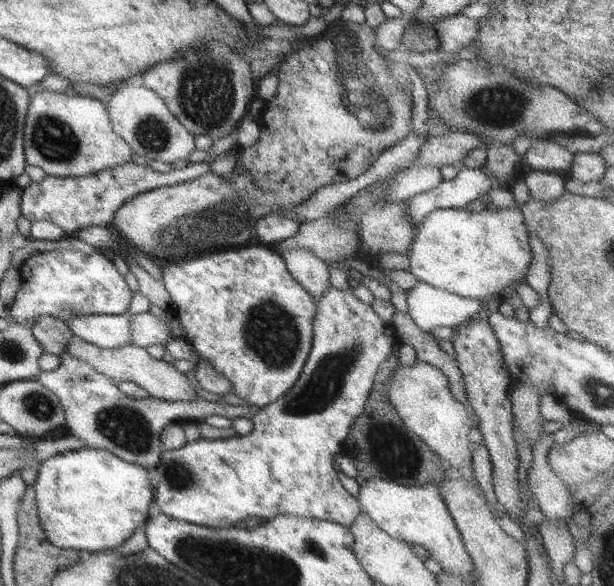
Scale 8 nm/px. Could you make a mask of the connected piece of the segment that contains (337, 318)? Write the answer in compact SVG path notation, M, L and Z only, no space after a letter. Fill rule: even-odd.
M335 286L327 288L325 294L315 301L316 314L313 318L314 327L314 340L312 350L310 351L308 360L302 369L302 374L290 387L290 390L283 394L283 396L276 402L272 402L269 406L258 410L253 416L253 429L250 434L238 435L234 437L227 437L225 439L205 439L200 437L194 442L187 442L180 448L170 450L162 448L160 462L155 466L160 481L155 488L154 502L159 506L159 509L170 518L190 522L198 526L206 526L208 528L222 529L225 527L232 527L238 524L240 520L246 518L274 518L278 514L293 514L300 518L315 518L316 520L325 520L341 524L342 526L349 527L361 512L359 500L348 493L342 483L338 479L338 471L334 469L335 456L341 452L341 446L346 437L349 435L353 422L365 411L366 403L369 400L369 394L374 386L375 376L382 364L388 361L392 356L391 352L393 344L398 343L396 337L396 330L390 323L384 323L378 318L378 315L373 311L372 304L364 304L355 297L352 288L345 290L338 290Z

